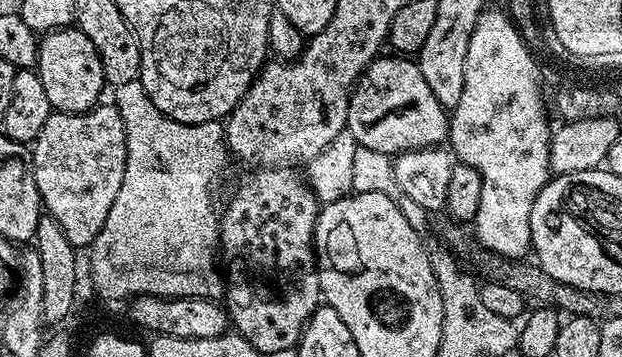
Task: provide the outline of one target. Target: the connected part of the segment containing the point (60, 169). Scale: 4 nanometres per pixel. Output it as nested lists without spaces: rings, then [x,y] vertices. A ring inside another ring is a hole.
[[[95,106],[89,111],[82,112],[81,115],[70,115],[67,111],[54,111],[48,117],[48,121],[44,121],[44,129],[40,129],[40,133],[35,137],[32,144],[36,189],[42,198],[45,214],[54,218],[56,225],[60,225],[60,229],[64,229],[64,237],[68,237],[68,241],[76,249],[89,248],[100,233],[100,229],[104,229],[104,221],[108,221],[108,212],[112,210],[112,201],[116,201],[116,193],[120,193],[120,185],[124,182],[124,165],[126,164],[126,130],[124,129],[124,121],[114,106],[102,106]]]

